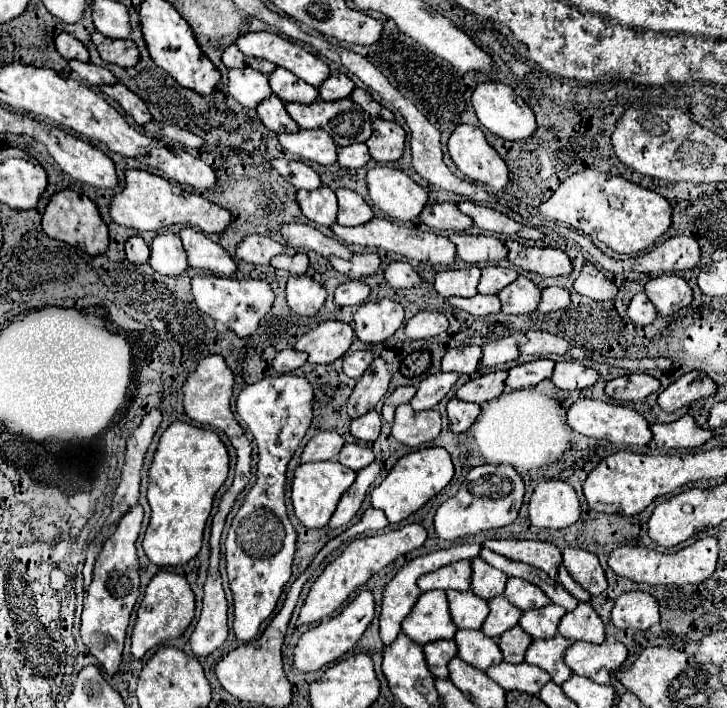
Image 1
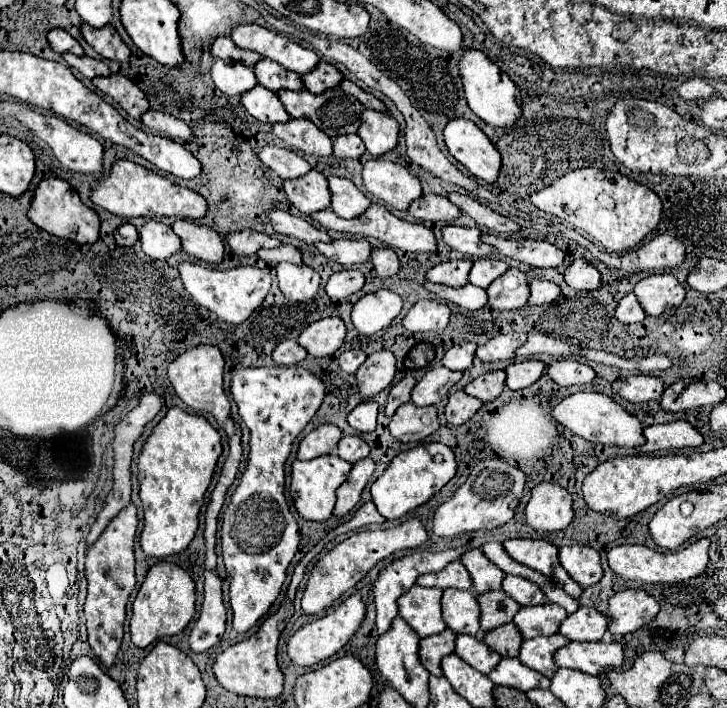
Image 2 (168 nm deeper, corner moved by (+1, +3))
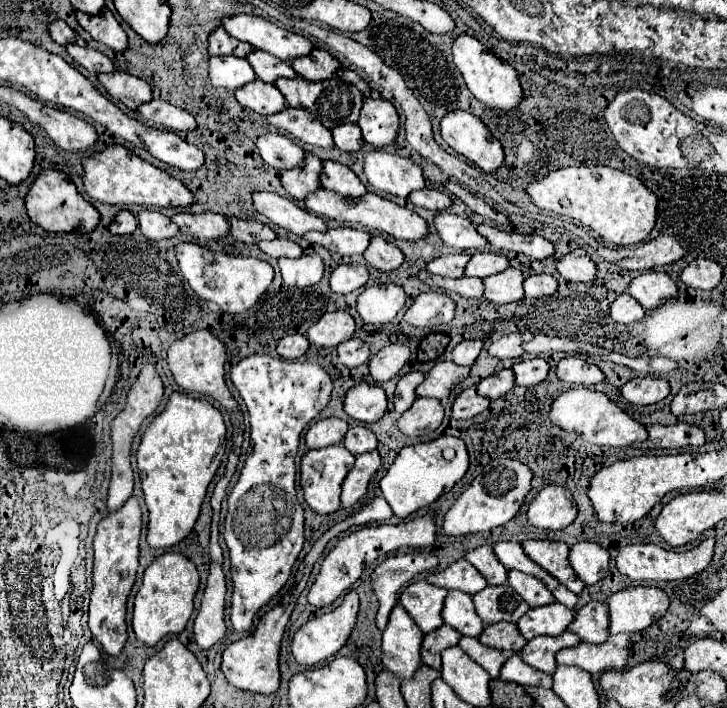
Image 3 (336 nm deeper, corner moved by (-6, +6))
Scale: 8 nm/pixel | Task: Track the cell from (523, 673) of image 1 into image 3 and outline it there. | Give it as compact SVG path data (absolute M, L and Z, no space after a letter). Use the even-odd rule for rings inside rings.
M514 654L512 658L508 658L508 662L500 670L500 680L516 682L520 686L542 686L542 688L552 686L552 676L528 666L520 658L520 654Z

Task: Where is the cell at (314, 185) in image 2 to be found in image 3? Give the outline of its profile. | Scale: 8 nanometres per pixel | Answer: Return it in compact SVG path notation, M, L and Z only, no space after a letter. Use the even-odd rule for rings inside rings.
M306 154L306 162L300 170L286 170L282 172L282 186L284 190L294 196L296 200L306 200L320 188L320 174L322 174L322 160L318 156Z

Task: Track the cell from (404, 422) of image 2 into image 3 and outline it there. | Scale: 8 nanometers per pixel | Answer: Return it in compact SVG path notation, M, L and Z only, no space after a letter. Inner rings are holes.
M416 398L408 412L398 418L398 428L402 434L418 438L434 432L444 418L444 408L438 400Z

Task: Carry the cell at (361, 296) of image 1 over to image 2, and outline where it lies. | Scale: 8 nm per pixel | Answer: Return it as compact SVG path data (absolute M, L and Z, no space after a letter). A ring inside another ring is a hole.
M343 269L329 277L325 291L333 301L339 301L357 293L363 287L363 283L365 283L365 277L359 269Z

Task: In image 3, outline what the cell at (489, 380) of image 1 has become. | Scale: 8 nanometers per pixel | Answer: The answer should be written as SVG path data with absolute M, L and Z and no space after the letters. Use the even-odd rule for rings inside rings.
M500 370L500 372L484 378L476 386L476 390L478 390L480 396L496 400L496 398L504 396L512 386L514 386L514 374L512 374L512 370Z

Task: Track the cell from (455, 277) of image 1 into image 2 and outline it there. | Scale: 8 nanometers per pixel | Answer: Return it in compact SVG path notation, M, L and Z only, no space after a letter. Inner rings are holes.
M459 259L459 261L445 261L427 271L427 281L431 283L443 283L449 287L461 287L467 283L467 275L471 269L471 259Z

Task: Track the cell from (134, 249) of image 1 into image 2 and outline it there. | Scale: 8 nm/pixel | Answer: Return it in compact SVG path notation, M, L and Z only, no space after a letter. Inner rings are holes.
M123 223L117 233L113 233L117 245L123 245L123 247L131 247L135 241L137 241L137 229L131 225L131 223Z

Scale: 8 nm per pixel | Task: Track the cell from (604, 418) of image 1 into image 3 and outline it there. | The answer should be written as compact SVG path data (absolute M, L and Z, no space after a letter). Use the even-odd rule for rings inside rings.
M574 388L560 394L550 408L550 420L568 432L582 434L586 442L596 446L630 446L648 438L648 432L640 422L636 422L632 416L620 410L604 392L588 388Z

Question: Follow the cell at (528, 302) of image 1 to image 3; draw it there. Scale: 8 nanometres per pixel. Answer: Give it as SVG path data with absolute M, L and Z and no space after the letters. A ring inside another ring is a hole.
M508 268L500 274L484 278L484 298L494 304L508 304L518 302L524 298L524 274L516 268Z

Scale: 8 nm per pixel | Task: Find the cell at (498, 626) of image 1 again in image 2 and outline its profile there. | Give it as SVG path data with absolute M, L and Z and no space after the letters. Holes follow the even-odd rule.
M489 591L483 595L477 595L479 607L481 607L481 631L497 629L505 623L511 623L515 613L521 609L519 603L515 603L505 591Z

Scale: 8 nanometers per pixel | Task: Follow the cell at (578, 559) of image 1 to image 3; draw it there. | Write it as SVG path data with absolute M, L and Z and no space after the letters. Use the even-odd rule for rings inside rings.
M578 542L570 548L570 566L586 584L596 584L608 574L610 554L606 548L592 542Z

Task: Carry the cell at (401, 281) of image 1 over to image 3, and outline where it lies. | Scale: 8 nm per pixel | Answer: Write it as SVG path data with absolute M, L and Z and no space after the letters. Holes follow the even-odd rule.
M374 236L368 250L364 252L364 258L370 266L390 272L396 270L402 262L404 262L404 254L388 240L384 240L382 236Z

